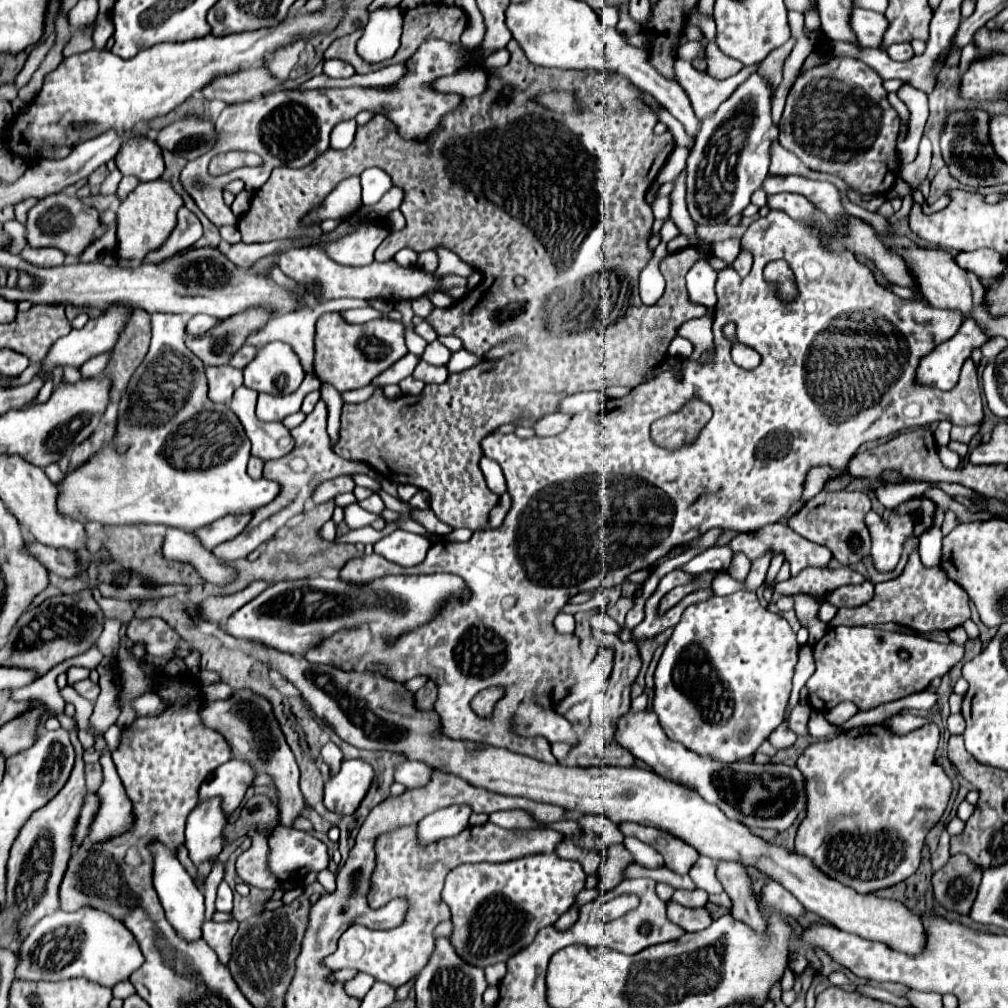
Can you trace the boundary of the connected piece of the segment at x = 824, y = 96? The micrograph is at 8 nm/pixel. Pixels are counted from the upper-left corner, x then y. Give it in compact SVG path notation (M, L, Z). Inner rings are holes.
M837 57L837 59L827 59L823 65L817 65L809 71L805 71L791 87L789 95L787 95L787 105L785 105L785 111L783 111L783 117L781 117L781 123L779 123L779 143L795 153L809 169L813 171L823 171L823 173L833 173L833 175L839 175L851 189L859 191L859 193L889 193L895 179L897 179L897 173L899 173L899 157L895 153L895 139L897 139L897 131L899 131L899 115L897 111L891 107L891 103L887 101L887 91L883 89L883 79L871 69L871 67L865 67L865 63L859 63L857 59L849 59L849 57Z

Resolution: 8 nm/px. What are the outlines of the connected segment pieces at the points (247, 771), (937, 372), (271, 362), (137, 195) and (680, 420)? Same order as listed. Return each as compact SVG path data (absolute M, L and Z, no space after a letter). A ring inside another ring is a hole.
M231 759L213 771L209 781L201 785L199 795L201 795L201 799L221 795L223 809L227 815L231 815L237 809L237 805L243 801L245 791L253 785L255 777L257 777L257 771L253 771L253 767L249 767L249 763Z
M973 317L965 319L955 337L937 345L929 355L921 359L917 379L942 391L951 390L959 381L961 365L965 359L971 357L973 349L981 349L989 339L991 337L981 331Z
M269 343L245 367L245 387L269 395L291 395L297 391L305 371L285 343Z
M155 179L149 183L139 183L137 189L131 191L129 197L117 209L119 257L123 261L141 261L149 251L159 249L175 229L177 211L181 207L183 207L183 199L169 181Z
M693 397L677 413L657 419L651 425L651 437L657 445L663 445L667 449L677 449L685 443L691 443L709 419L711 419L711 407L705 401Z

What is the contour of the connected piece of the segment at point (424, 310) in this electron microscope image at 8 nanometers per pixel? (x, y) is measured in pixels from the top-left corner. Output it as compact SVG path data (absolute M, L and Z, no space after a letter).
M423 295L421 299L415 299L411 303L413 303L413 313L419 315L419 317L427 317L433 311L433 303L429 301L427 295Z

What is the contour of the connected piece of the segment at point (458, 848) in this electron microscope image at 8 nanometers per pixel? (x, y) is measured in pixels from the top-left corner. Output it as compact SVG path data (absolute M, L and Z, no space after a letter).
M485 823L485 825L475 825L475 827L467 827L465 831L461 831L457 837L451 839L439 839L437 843L429 843L425 847L421 847L415 839L415 829L413 827L401 827L399 831L389 831L381 837L377 837L375 843L375 871L373 871L373 879L371 879L371 889L367 899L375 901L375 907L383 907L387 905L391 899L409 899L409 913L403 919L401 925L393 927L393 929L369 929L365 925L351 925L339 939L339 947L337 951L325 959L325 965L331 967L333 971L339 969L357 969L363 973L373 975L377 981L385 981L393 987L399 987L403 983L407 983L409 979L413 979L421 967L425 967L425 961L429 961L429 955L433 953L433 929L441 923L441 921L449 921L451 919L451 911L449 907L443 903L441 899L441 891L443 891L443 881L447 877L447 873L463 863L479 863L479 861L489 861L489 863L503 863L503 861L511 861L511 859L521 859L523 855L537 855L537 853L555 853L555 847L563 841L563 835L559 831L553 829L543 829L543 831L529 831L529 833L521 833L521 831L507 831L501 829L493 823Z

